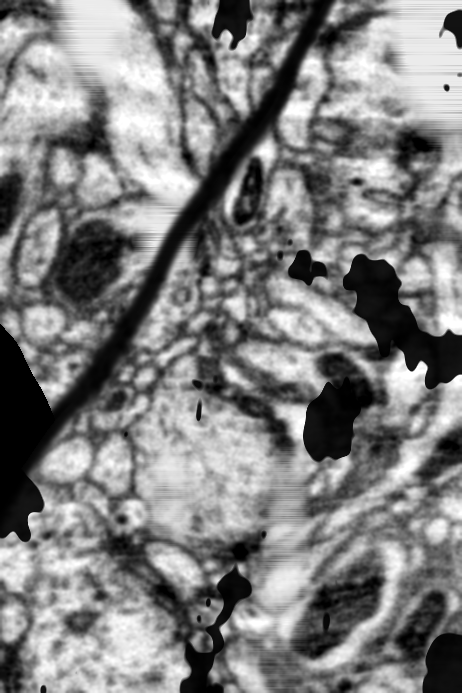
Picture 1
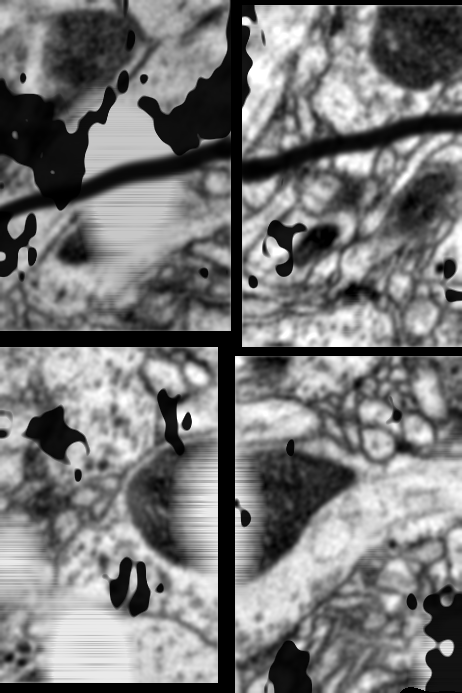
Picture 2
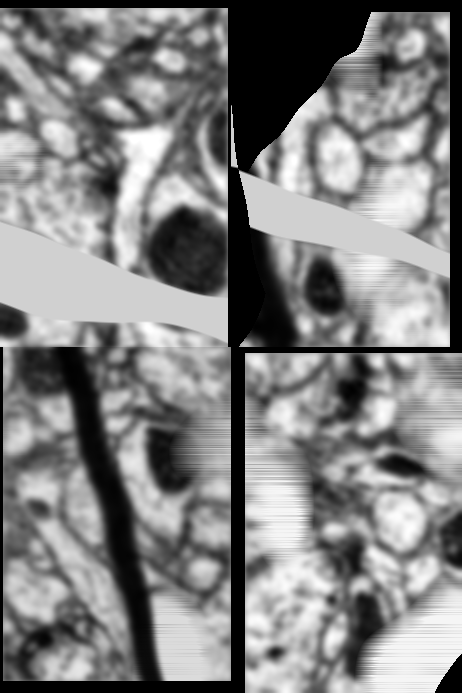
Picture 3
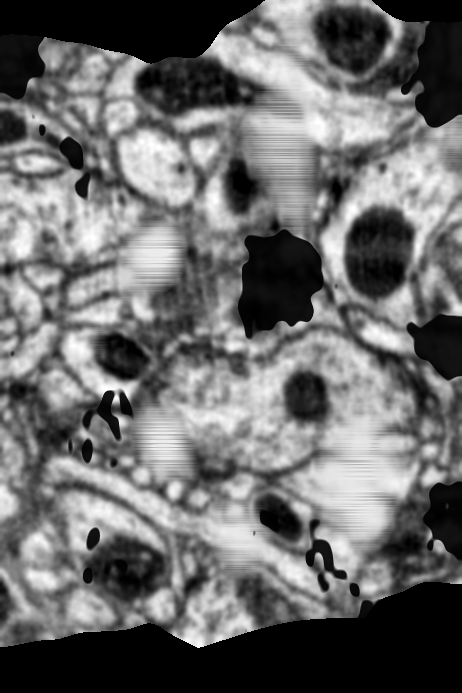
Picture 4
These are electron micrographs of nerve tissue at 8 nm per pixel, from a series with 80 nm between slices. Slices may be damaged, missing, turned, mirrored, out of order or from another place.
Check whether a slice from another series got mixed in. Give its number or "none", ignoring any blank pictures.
2

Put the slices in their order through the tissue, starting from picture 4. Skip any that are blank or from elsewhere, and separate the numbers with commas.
4, 3, 1

